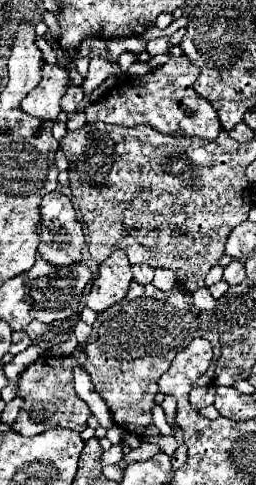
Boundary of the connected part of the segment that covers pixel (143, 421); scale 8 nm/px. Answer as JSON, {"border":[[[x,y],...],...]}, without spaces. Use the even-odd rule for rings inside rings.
{"border":[[[131,284],[127,296],[103,310],[87,340],[85,370],[91,376],[93,390],[105,400],[115,424],[125,432],[133,432],[139,438],[159,436],[153,426],[151,410],[157,394],[157,380],[171,366],[171,360],[193,338],[207,338],[213,348],[219,348],[217,316],[213,312],[197,310],[189,292],[173,288],[169,292],[157,290],[153,284]]]}

